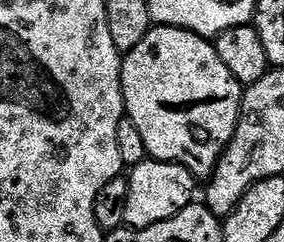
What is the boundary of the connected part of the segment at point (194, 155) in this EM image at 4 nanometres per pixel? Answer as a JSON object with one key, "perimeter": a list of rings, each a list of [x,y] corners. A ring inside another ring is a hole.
{"perimeter":[[[155,24],[148,31],[148,35],[144,35],[144,39],[140,39],[140,43],[136,43],[136,47],[132,47],[132,51],[122,58],[122,94],[126,104],[125,116],[132,123],[136,123],[136,131],[140,131],[140,135],[144,139],[147,154],[155,161],[167,161],[188,167],[188,171],[192,171],[192,175],[196,179],[209,179],[214,173],[219,159],[224,155],[228,143],[232,143],[242,110],[243,92],[243,85],[232,75],[232,71],[228,71],[228,67],[224,67],[224,63],[220,60],[217,51],[214,50],[213,44],[207,38],[196,35],[187,29]]]}

